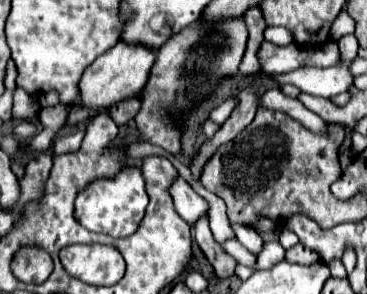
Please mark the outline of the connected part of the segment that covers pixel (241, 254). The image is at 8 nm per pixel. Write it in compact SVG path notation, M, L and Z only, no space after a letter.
M227 240L227 242L223 244L223 248L225 248L227 254L231 254L231 256L237 260L237 264L245 264L245 266L249 266L249 268L253 268L253 266L257 264L257 254L249 252L239 240Z

